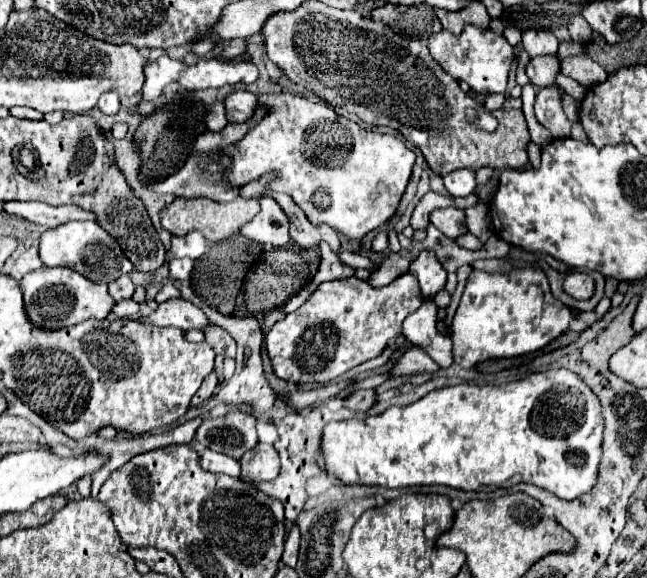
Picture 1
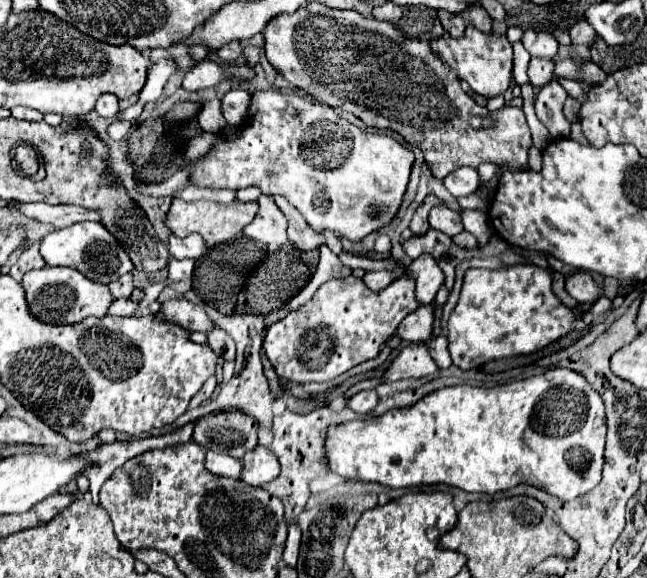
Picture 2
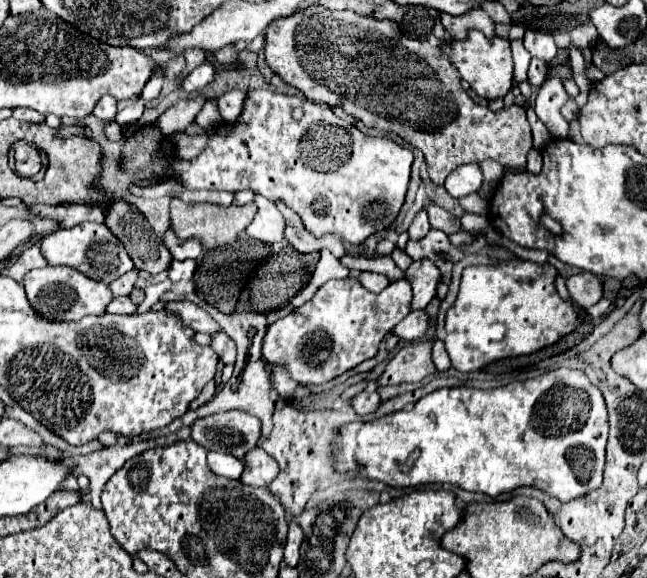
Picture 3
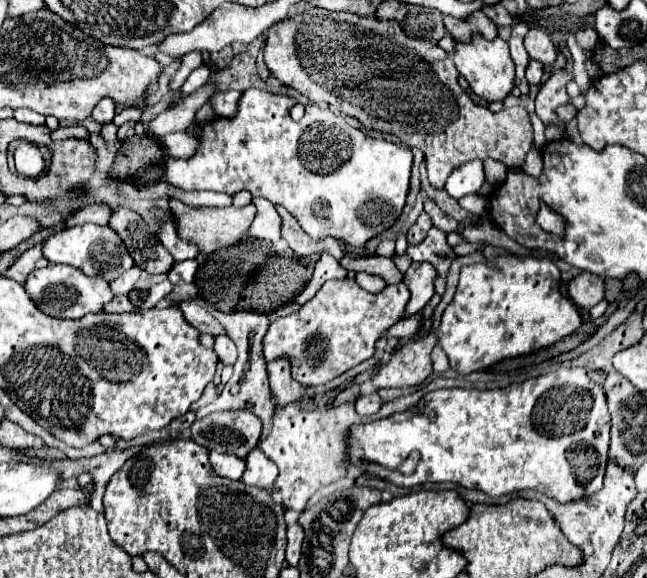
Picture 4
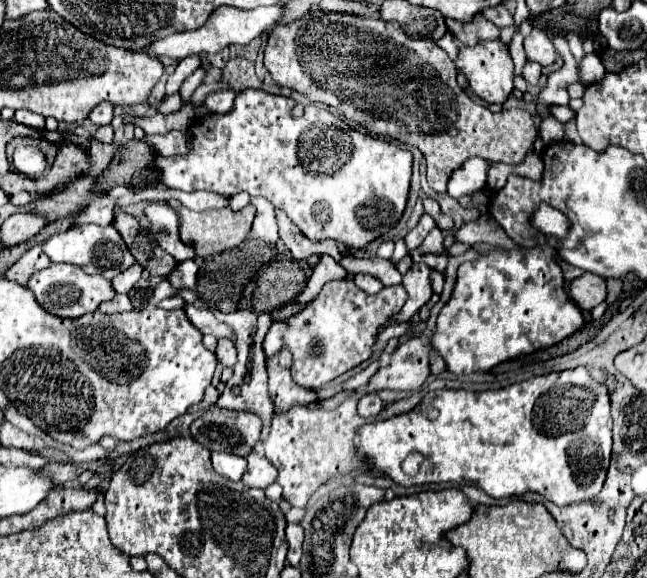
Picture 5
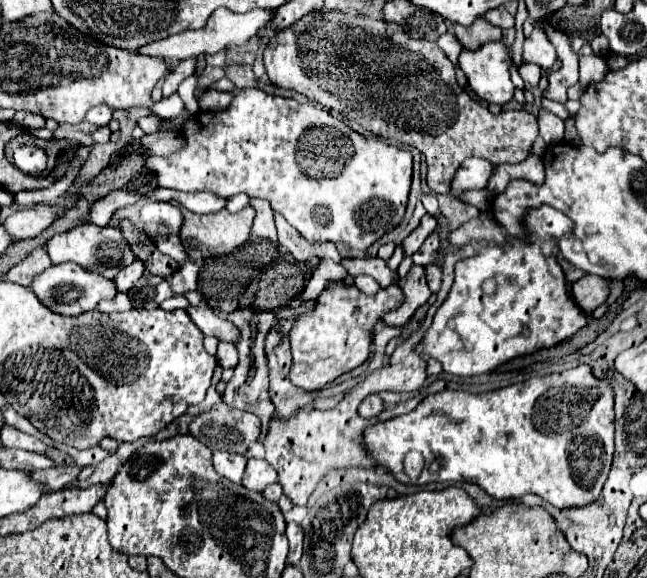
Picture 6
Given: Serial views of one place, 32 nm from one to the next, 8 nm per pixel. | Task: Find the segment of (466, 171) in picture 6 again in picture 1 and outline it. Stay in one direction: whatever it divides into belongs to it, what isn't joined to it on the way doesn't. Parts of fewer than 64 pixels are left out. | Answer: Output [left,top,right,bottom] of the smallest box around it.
[444,168,476,198]

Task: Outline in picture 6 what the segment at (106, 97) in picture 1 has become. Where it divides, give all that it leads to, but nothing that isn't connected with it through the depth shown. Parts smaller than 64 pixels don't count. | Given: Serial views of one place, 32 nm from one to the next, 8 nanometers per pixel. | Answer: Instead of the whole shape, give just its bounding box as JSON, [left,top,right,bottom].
[86,104,112,126]

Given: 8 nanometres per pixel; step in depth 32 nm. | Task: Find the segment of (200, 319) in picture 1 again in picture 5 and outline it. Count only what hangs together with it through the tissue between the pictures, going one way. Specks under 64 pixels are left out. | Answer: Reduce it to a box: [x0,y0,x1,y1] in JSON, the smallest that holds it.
[184,304,234,340]

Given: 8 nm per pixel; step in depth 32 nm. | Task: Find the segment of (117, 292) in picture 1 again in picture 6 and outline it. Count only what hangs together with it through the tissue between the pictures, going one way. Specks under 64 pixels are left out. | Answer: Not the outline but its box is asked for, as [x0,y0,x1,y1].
[114,258,144,292]

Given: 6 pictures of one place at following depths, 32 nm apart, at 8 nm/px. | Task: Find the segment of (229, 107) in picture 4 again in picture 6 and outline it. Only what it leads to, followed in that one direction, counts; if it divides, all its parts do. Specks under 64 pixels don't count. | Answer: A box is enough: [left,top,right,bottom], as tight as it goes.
[198,88,232,110]

